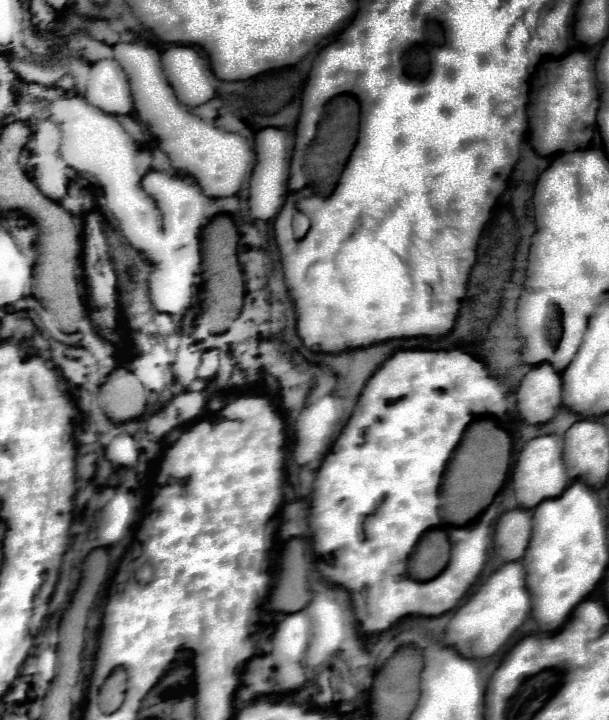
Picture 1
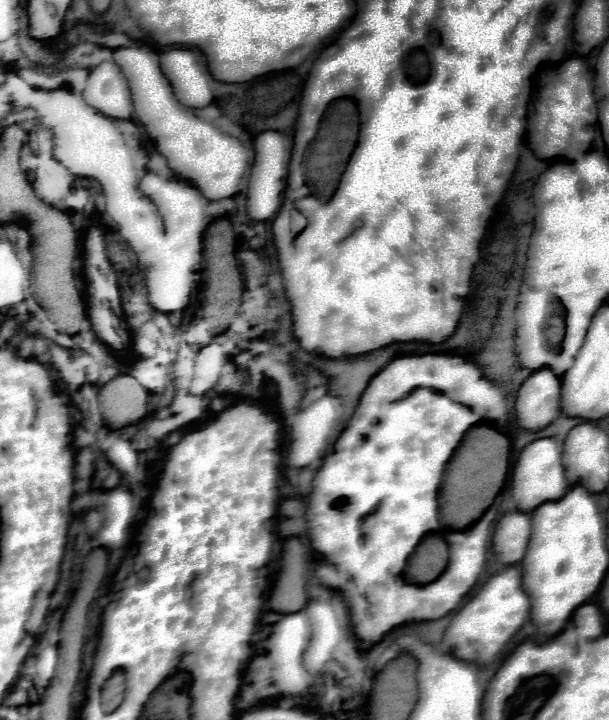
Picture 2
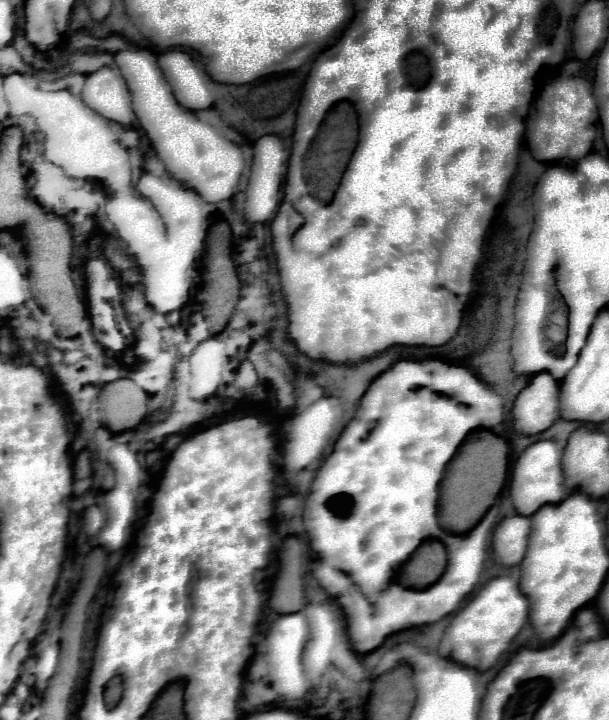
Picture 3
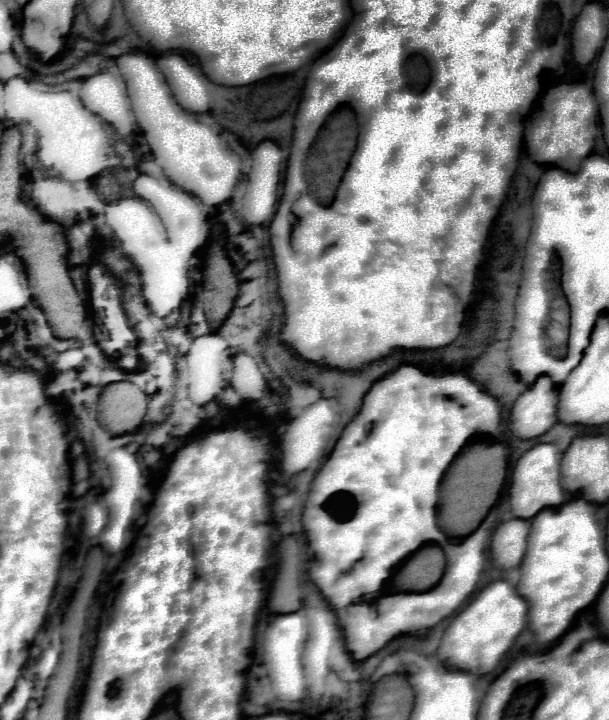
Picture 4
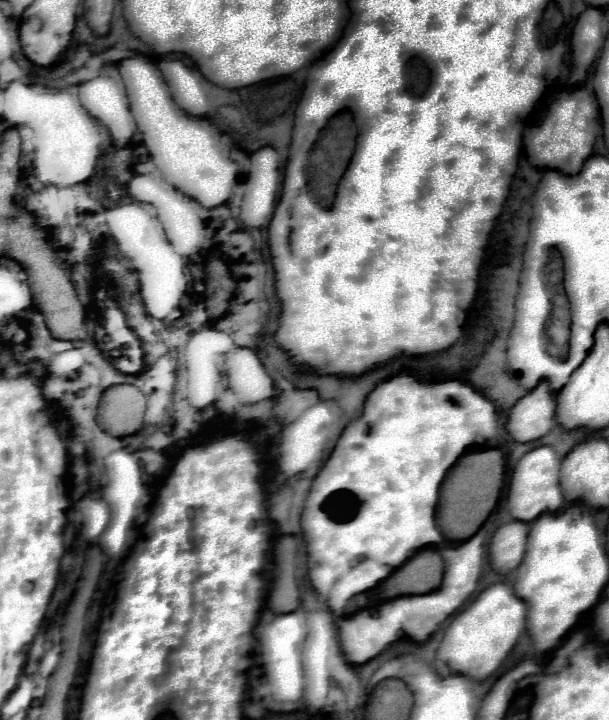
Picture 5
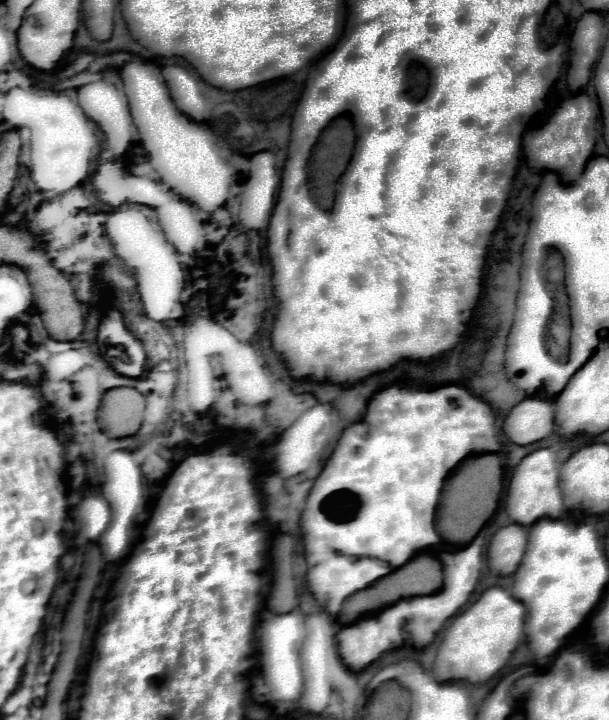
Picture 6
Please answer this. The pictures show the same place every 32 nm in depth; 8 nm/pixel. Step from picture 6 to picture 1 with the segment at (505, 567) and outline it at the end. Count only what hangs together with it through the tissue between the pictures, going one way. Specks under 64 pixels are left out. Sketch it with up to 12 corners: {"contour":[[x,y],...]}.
{"contour":[[510,510],[496,524],[502,562],[520,560],[532,532],[532,510]]}

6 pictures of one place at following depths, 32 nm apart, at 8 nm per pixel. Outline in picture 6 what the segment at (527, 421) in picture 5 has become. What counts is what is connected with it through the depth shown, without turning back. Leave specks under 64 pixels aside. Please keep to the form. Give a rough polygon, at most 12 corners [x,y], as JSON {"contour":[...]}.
{"contour":[[544,392],[510,410],[502,430],[518,446],[554,432]]}

